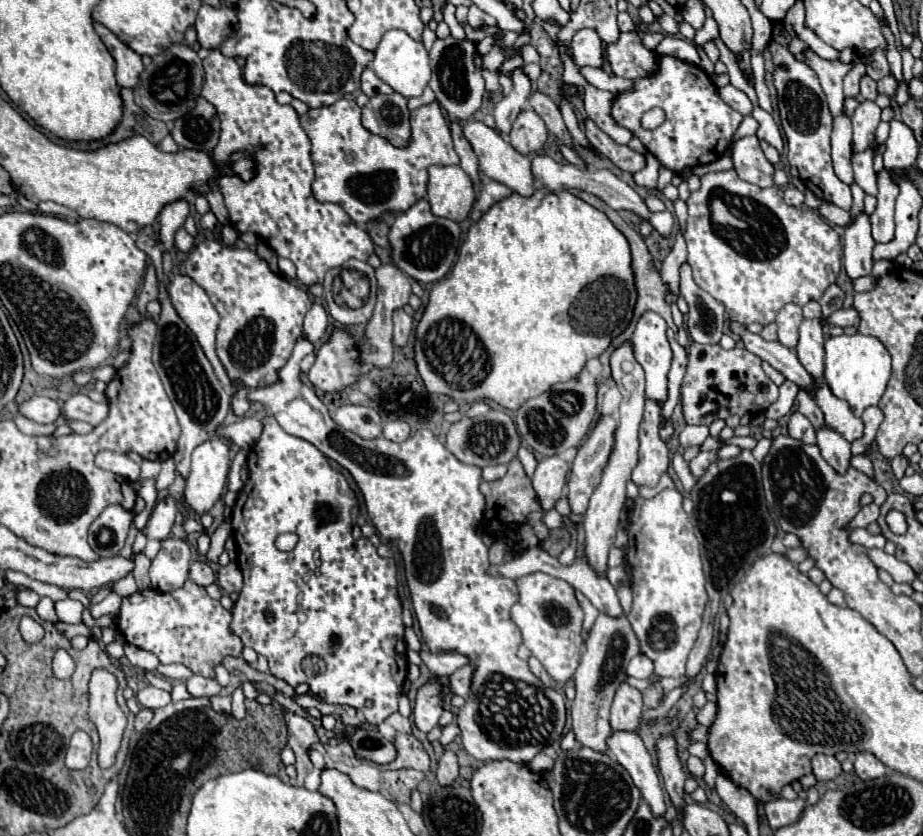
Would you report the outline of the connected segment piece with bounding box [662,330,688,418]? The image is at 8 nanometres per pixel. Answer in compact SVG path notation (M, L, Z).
M668 330L668 338L670 338L670 344L672 344L672 352L674 352L674 360L672 360L672 368L670 368L670 374L668 374L668 400L662 408L662 416L670 416L674 406L678 404L680 400L680 384L682 384L682 378L684 378L684 372L686 372L686 364L688 364L688 356L686 356L686 350L674 340L674 332Z

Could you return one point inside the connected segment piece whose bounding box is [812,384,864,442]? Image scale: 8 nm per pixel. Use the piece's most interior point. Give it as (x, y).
(838, 416)

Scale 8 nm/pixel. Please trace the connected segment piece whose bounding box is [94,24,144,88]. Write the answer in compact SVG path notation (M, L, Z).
M94 24L94 30L102 38L106 48L110 50L112 58L116 60L116 82L122 88L134 88L138 84L138 76L144 68L140 56L134 50L130 50L124 42L120 42L106 26Z

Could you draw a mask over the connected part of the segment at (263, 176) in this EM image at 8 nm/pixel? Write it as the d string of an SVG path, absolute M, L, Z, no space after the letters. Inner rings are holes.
M212 50L210 56L204 60L204 86L202 86L202 98L206 98L218 112L222 134L218 146L212 150L212 158L216 164L228 162L232 152L244 152L250 154L256 160L256 178L250 182L242 182L236 176L222 176L218 180L220 192L224 196L224 204L230 214L230 222L238 232L254 232L260 238L272 246L272 250L278 256L284 256L294 262L296 276L304 286L322 284L326 270L340 268L346 260L358 258L368 260L368 256L374 252L374 244L366 230L358 228L350 216L342 210L338 204L320 204L314 200L310 184L314 180L314 166L310 160L310 138L302 130L298 122L298 114L290 104L278 104L274 98L274 92L266 86L250 86L242 78L242 70L234 58L222 56L220 50Z

